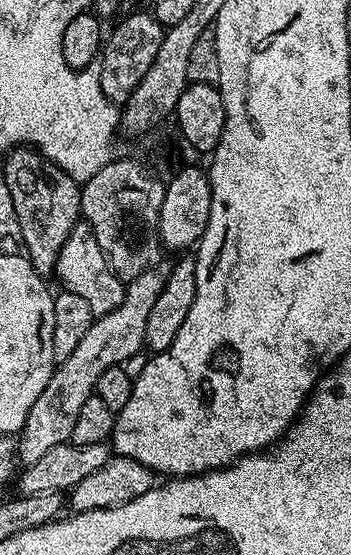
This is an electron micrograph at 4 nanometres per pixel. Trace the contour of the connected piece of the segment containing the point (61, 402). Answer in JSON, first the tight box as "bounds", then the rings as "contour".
{"bounds":[18,262,172,465],"contour":[[[161,262],[155,268],[147,268],[142,274],[138,274],[138,278],[127,281],[122,306],[110,310],[105,316],[95,317],[90,330],[86,330],[82,342],[78,342],[78,347],[71,352],[70,358],[59,361],[53,367],[50,382],[46,382],[46,390],[42,390],[42,394],[38,394],[38,402],[30,406],[30,414],[18,436],[18,460],[21,465],[34,464],[54,446],[69,443],[74,421],[78,419],[86,398],[95,393],[98,378],[102,378],[106,370],[123,365],[128,362],[124,360],[142,352],[146,338],[146,321],[150,318],[150,310],[153,309],[154,302],[158,302],[158,294],[162,294],[171,272],[172,264]]]}

